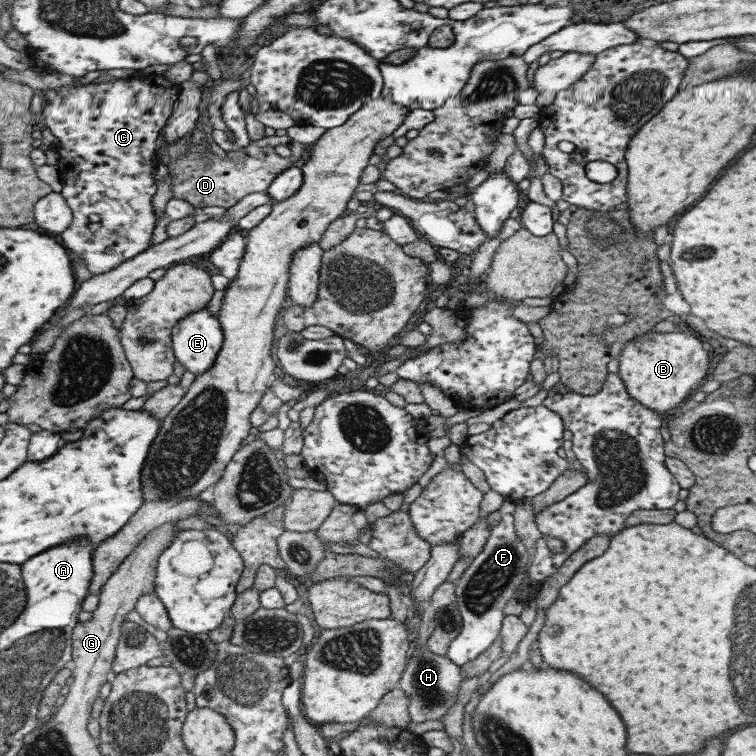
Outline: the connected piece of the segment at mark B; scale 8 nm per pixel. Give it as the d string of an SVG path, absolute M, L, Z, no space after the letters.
M651 329L637 337L623 344L617 361L619 378L629 396L645 409L671 412L695 393L707 378L709 356L699 340L681 330L661 333Z

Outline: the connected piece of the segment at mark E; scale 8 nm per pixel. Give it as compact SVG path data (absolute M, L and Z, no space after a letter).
M205 306L175 322L169 347L184 370L199 376L213 366L222 343L221 326Z

